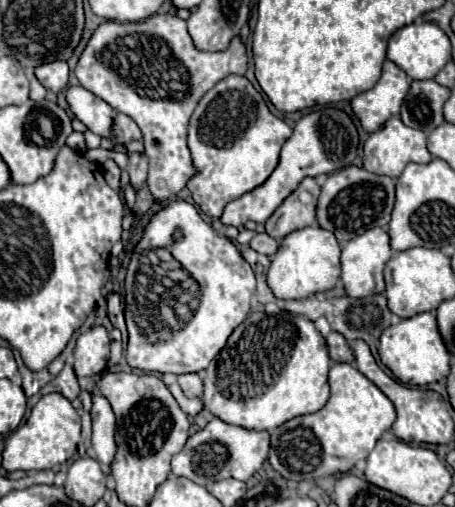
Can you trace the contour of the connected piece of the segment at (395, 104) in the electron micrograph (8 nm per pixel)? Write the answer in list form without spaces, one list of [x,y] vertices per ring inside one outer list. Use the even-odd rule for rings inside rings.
[[[386,60],[378,84],[372,90],[352,98],[352,110],[360,118],[362,128],[368,134],[380,130],[380,126],[384,126],[384,122],[390,116],[400,112],[408,90],[410,90],[408,74],[394,62]]]

